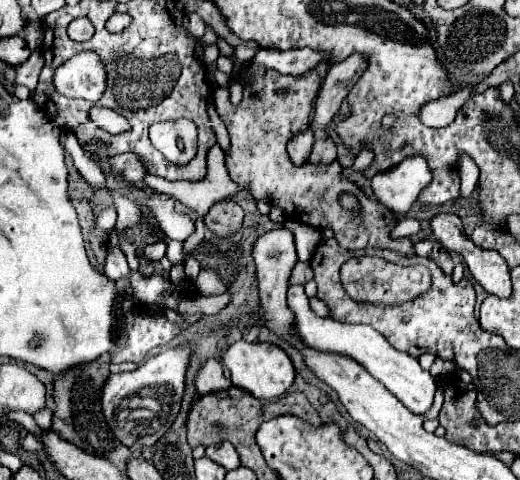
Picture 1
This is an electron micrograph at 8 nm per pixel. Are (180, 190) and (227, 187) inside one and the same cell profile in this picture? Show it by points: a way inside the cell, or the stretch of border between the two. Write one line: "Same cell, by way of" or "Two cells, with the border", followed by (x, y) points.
Same cell, by way of (204, 191)

